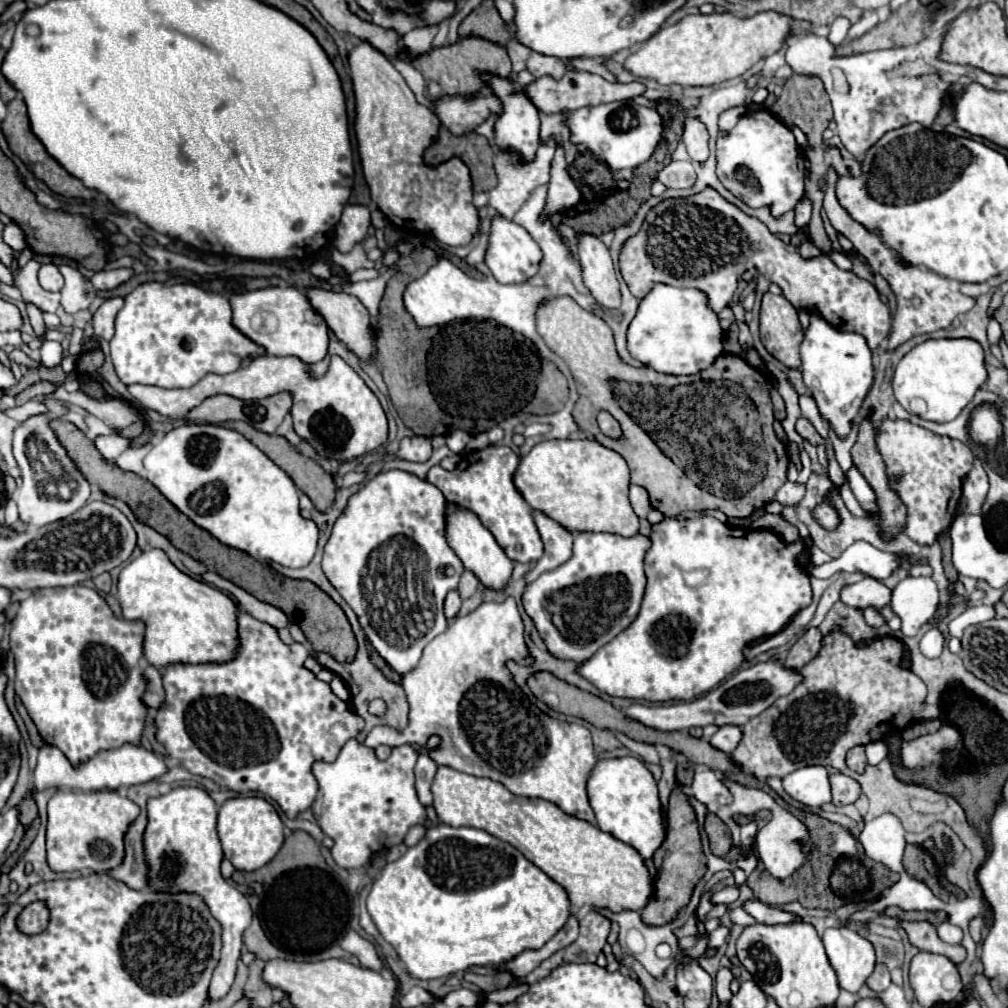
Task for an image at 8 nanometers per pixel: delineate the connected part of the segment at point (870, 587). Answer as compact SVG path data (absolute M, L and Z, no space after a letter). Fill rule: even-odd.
M863 579L861 583L853 583L847 585L841 591L841 601L849 607L855 609L869 609L875 607L879 613L883 611L883 607L887 607L891 603L891 589L883 583L877 583L875 579Z

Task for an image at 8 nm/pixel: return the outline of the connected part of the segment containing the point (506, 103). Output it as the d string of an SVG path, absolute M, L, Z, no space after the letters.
M487 73L483 75L483 81L503 101L503 113L499 115L499 121L495 125L497 141L501 145L505 145L505 147L513 147L513 149L521 151L521 155L525 159L531 159L535 149L537 149L537 145L539 145L539 113L537 113L537 109L531 105L531 101L525 97L525 93L521 91L521 87L517 83L511 83L509 79L487 75Z

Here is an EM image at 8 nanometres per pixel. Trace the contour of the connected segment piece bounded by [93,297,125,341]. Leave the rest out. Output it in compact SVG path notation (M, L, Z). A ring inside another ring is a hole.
M113 297L113 299L107 299L99 309L97 313L93 313L93 327L95 327L95 333L101 335L103 339L111 339L113 337L113 327L115 327L115 317L117 313L121 311L121 307L125 305L125 299L123 297Z

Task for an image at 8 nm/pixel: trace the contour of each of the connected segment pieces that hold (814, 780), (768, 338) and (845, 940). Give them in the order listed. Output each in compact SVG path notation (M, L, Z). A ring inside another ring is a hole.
M811 765L797 769L783 777L783 789L799 803L809 807L821 807L831 803L831 787L827 769L821 765Z
M763 295L761 341L785 367L797 369L801 365L799 347L803 341L803 327L799 323L797 309L783 295Z
M847 927L825 929L823 945L837 973L841 989L857 993L875 969L873 945L857 931L851 931Z

